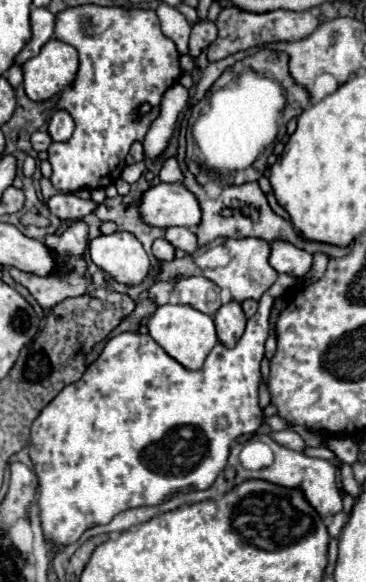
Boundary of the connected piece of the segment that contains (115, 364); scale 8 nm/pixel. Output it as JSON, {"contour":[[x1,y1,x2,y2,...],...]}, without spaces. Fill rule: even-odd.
{"contour":[[280,275,276,279,276,283,262,295,260,299,260,307,256,311,254,317,248,319,246,331,244,335,236,341,234,347,226,347,222,343,216,343,216,347,210,351,210,355,206,357,206,363,202,369,198,371,190,371,186,367,182,367,176,359,172,359,152,337,144,337,144,335,134,335,134,333,120,333,116,337,112,337,106,347,102,349,100,357,84,371,84,375,78,379,78,383,72,383,68,387,64,387,60,391,60,395,38,415,38,419,32,423,32,439,30,439,30,459,34,465,34,473,38,477,38,507,40,507,40,521,42,521,42,531,44,531,44,539,50,547,50,561,56,557,58,551,62,551,64,547,68,547,70,543,78,541,78,537,102,523,110,523,114,515,132,509,132,507,142,507,142,505,160,505,166,503,168,499,172,499,176,493,190,493,190,491,202,491,208,489,216,477,224,471,226,463,228,463,228,455,230,455,230,445,236,441,236,437,244,435,244,433,252,433,256,431,262,423,264,423,264,413,258,405,258,387,260,387,260,361,264,357,264,343,268,337,268,315,272,309,272,303,276,297,284,295,286,291,290,291,296,285,296,277,294,275],[224,415,230,421,230,427,224,431,216,429,216,419]]}

